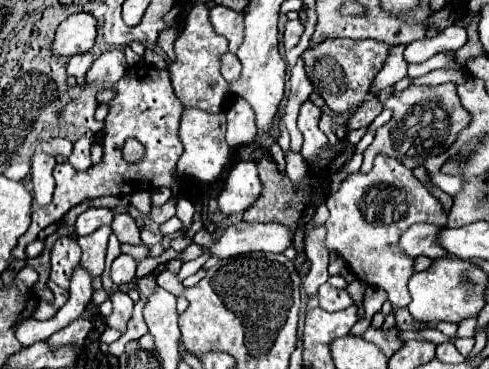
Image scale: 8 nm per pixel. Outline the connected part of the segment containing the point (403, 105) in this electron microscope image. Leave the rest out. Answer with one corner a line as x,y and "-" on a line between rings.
453,82
439,84
439,86
411,84
403,92
389,96
383,106
393,110
393,118
391,118
391,122
383,124
377,130
375,140
367,146
367,150
363,154
365,158
361,164
361,172
371,170
371,164
373,164
371,160
377,154
387,154
391,158
397,158
403,166
415,168
415,166
423,164
427,156
435,156
435,154
445,152
455,142
457,134
471,120
469,112
461,106
461,100
457,96
457,84
453,84

